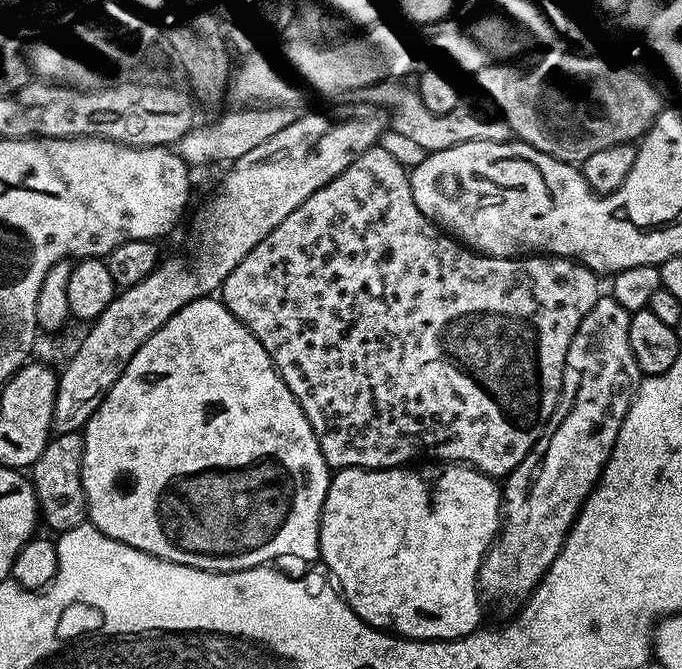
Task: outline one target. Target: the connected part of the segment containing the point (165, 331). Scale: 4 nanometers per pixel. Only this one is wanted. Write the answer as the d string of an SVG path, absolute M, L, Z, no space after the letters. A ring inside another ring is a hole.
M205 298L195 300L182 310L178 310L158 329L153 336L143 344L130 358L126 370L114 382L112 389L105 394L96 413L88 419L88 423L82 429L84 437L84 457L82 458L82 486L84 496L88 499L88 516L97 530L126 546L134 546L140 552L148 556L157 556L160 560L169 560L175 564L185 564L191 568L201 568L207 572L241 572L247 568L258 568L269 562L276 562L279 556L293 556L296 560L308 564L320 560L320 515L324 499L328 493L328 481L330 469L324 461L322 450L318 446L318 438L302 410L302 406L294 398L294 394L286 386L286 382L276 372L272 365L272 359L266 354L262 342L254 338L254 334L243 322L232 313L219 299ZM146 394L158 394L158 396L184 396L184 408L190 410L192 420L196 420L196 452L192 456L184 456L184 452L174 454L168 448L156 448L158 444L152 444L152 450L148 444L150 438L136 438L136 442L130 442L128 438L128 410L138 398L144 398L144 404L148 404Z

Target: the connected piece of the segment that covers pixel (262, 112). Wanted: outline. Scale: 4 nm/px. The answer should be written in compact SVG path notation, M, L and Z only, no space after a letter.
M236 106L233 112L228 112L209 131L200 126L193 126L185 136L177 140L174 148L180 153L180 157L190 166L206 164L210 158L231 162L242 158L254 146L259 146L270 138L270 134L278 134L278 130L294 119L294 112L288 106Z

